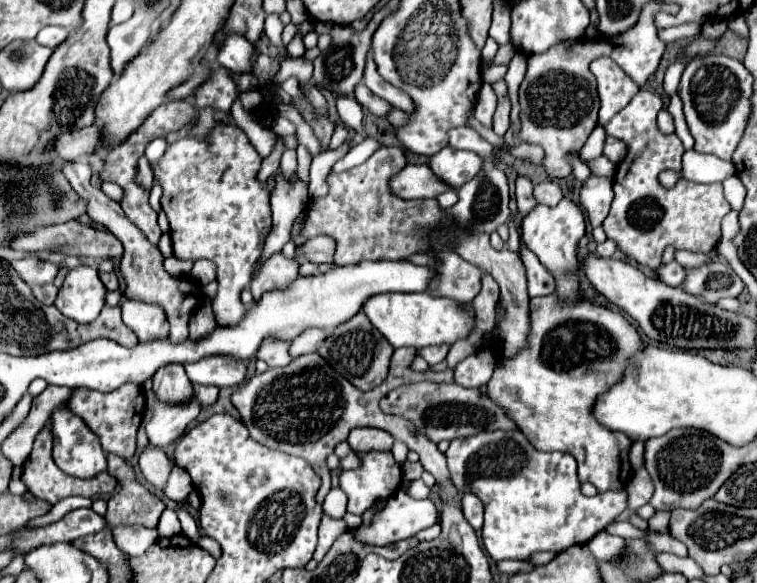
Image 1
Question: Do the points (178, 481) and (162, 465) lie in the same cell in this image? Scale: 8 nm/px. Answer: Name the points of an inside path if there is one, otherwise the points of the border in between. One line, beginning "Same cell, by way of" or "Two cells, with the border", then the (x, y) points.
Two cells, with the border (163, 492), (165, 491), (168, 482), (168, 477), (170, 476), (170, 473), (172, 472), (172, 469), (175, 466)

